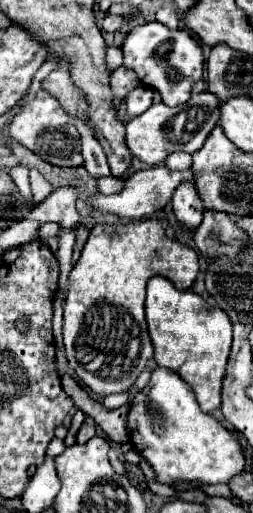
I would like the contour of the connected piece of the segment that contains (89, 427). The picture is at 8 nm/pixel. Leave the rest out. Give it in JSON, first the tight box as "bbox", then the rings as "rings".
{"bbox":[78,416,96,444],"rings":[[[86,416],[86,420],[84,420],[84,424],[82,424],[82,428],[78,430],[78,444],[84,444],[84,442],[88,442],[92,436],[96,434],[96,422],[94,422],[94,418],[90,418],[90,416]]]}

